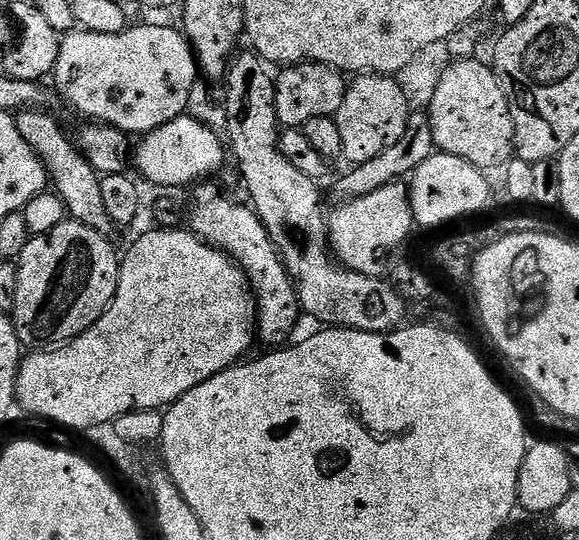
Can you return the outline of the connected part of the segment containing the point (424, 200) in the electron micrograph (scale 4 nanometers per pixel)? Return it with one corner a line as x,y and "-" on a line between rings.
434,152
423,161
409,178
409,204
413,220
421,228
439,227
484,209
491,197
491,187
482,168
471,165
461,157
445,152

